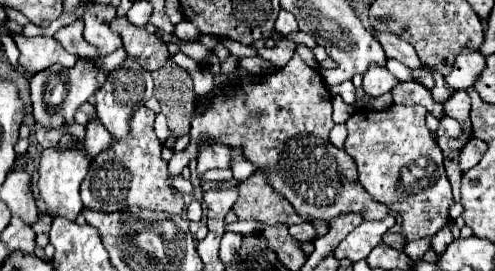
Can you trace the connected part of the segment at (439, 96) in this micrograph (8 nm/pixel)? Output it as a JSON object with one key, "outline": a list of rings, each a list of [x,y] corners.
{"outline":[[[434,72],[434,80],[436,80],[436,84],[432,88],[432,96],[436,102],[444,102],[446,98],[450,98],[450,94],[454,94],[454,90],[448,90],[444,86],[444,76],[440,72]]]}

